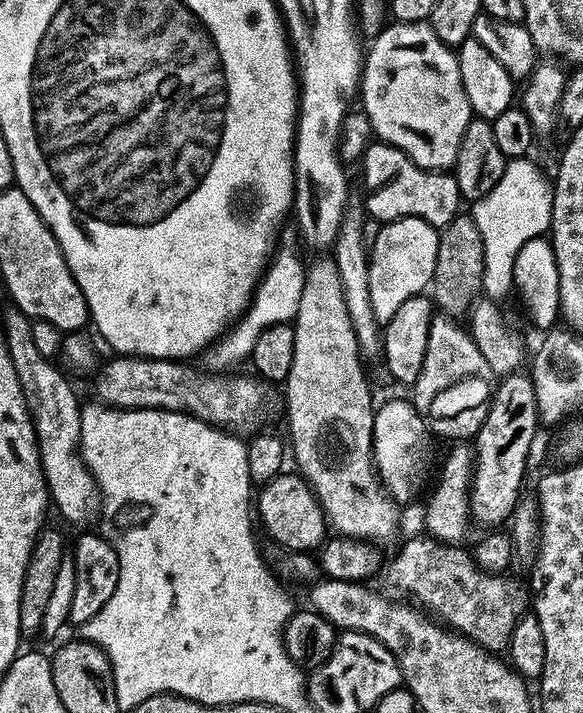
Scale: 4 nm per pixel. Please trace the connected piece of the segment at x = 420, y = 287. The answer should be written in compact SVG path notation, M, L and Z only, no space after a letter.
M402 218L379 230L376 241L370 244L370 302L377 322L386 326L410 298L423 296L431 289L438 266L440 232L418 218Z

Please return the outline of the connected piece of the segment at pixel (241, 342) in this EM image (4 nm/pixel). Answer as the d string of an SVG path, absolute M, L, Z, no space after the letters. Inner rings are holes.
M284 246L275 251L248 311L240 317L238 323L227 334L220 337L211 353L212 364L224 370L236 370L239 364L247 365L252 358L252 351L258 338L272 326L292 324L301 306L302 290L305 289L307 276L306 264L300 260L297 250L292 246ZM216 352L216 353L215 353Z

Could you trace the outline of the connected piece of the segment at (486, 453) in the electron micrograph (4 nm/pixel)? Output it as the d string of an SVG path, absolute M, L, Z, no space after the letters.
M518 371L512 376L503 377L488 405L486 422L474 438L472 518L484 530L496 530L507 525L516 513L516 507L525 495L524 475L530 472L528 459L537 447L536 435L540 431L538 394L531 375Z

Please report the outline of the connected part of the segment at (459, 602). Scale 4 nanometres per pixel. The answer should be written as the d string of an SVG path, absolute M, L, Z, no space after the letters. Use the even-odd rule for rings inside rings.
M431 538L412 540L400 552L400 588L404 592L413 592L420 601L419 607L431 614L439 623L451 631L479 644L493 654L507 653L512 631L530 612L530 596L516 580L508 580L507 575L491 576L477 566L471 551L467 547L445 544Z

